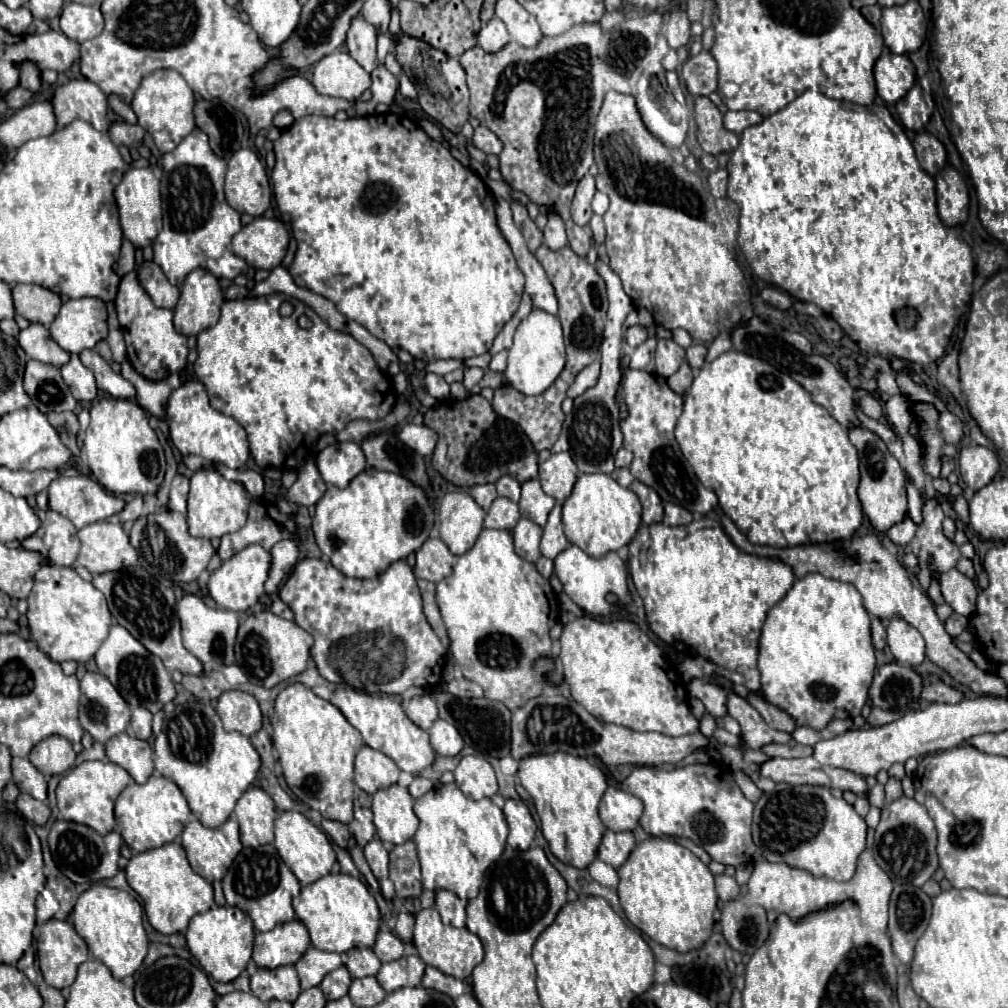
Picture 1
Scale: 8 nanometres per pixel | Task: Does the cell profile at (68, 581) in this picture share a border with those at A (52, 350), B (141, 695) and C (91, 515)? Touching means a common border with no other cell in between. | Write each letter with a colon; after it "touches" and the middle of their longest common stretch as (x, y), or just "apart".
A: apart
B: touches (103, 641)
C: apart

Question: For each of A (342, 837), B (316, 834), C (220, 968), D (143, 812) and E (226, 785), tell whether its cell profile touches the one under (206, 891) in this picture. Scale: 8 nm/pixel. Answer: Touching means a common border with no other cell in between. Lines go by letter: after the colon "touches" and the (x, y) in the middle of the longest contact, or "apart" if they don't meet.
A: apart
B: apart
C: touches (195, 915)
D: touches (156, 847)
E: apart

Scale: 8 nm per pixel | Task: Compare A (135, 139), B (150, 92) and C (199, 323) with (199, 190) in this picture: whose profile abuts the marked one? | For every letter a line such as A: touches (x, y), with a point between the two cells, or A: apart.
A: apart
B: touches (178, 143)
C: touches (196, 269)

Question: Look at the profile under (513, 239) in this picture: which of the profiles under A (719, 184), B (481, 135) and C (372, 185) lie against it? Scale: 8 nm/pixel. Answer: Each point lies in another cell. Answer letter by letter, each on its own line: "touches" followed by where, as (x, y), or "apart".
A: apart
B: apart
C: touches (509, 246)

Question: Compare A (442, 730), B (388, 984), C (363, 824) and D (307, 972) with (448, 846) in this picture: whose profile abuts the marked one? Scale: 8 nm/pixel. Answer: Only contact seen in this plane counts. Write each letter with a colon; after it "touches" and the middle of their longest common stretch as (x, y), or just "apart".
A: apart
B: apart
C: apart
D: apart

